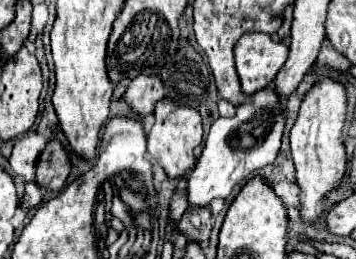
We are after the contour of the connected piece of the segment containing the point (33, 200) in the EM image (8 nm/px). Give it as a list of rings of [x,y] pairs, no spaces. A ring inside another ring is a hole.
[[[26,182],[26,190],[24,190],[24,198],[22,198],[22,210],[28,214],[32,208],[36,208],[42,202],[44,190],[36,184],[36,182]]]

